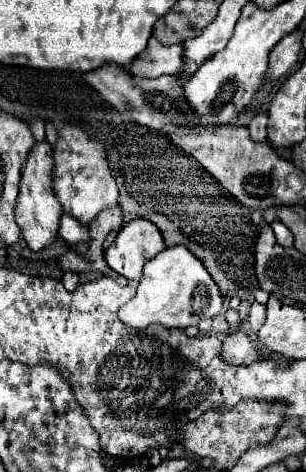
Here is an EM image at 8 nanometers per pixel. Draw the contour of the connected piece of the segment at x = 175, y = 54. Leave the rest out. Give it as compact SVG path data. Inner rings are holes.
M151 36L147 50L133 64L129 64L127 70L143 78L159 78L163 74L181 74L183 64L183 44L163 46Z

